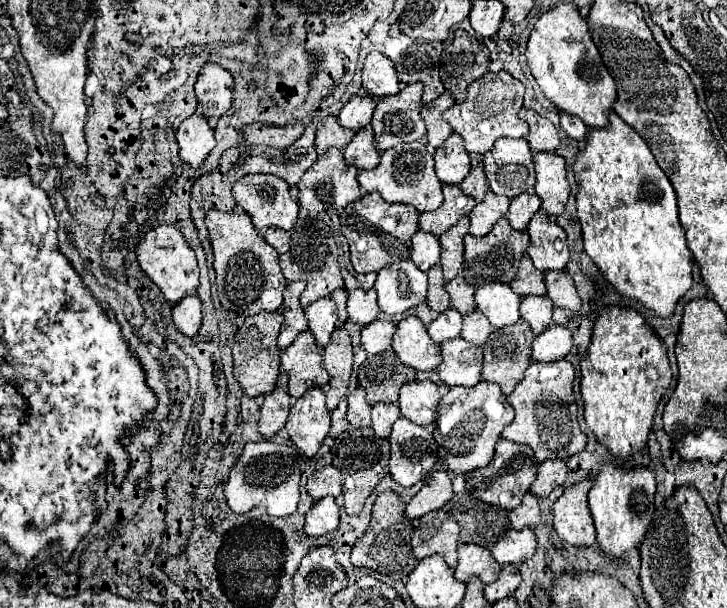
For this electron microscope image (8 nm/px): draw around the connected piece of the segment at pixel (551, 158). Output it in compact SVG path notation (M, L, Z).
M556 152L534 154L536 194L542 198L542 208L550 216L564 212L570 198L570 184L566 178L566 162Z

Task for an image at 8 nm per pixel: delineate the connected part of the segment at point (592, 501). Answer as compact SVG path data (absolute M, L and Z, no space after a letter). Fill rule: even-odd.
M612 464L600 466L600 474L588 492L588 506L596 526L596 544L610 562L624 560L624 554L638 548L638 544L644 540L654 514L654 492L656 480L648 468L622 470L614 468Z

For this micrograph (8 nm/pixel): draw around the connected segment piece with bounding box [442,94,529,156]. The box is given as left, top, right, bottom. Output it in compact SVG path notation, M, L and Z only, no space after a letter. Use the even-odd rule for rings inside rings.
M468 94L462 104L454 104L442 116L464 138L466 150L480 156L492 150L498 138L527 137L529 130L522 120L486 120L486 96L474 94Z

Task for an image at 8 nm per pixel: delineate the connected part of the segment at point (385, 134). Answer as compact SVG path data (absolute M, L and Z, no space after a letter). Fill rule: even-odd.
M406 84L398 94L380 98L372 128L376 136L376 148L386 150L400 142L420 140L424 136L424 120L420 116L422 84Z

